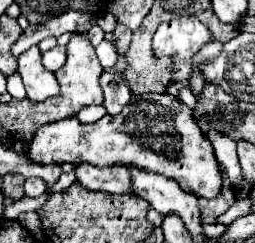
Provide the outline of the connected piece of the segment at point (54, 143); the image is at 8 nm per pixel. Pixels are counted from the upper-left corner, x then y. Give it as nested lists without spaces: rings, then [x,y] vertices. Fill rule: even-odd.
[[[133,94],[121,114],[107,114],[93,124],[81,124],[75,116],[57,120],[57,124],[43,124],[37,136],[33,136],[27,154],[33,158],[33,164],[135,164],[163,174],[175,180],[183,190],[207,200],[215,198],[223,188],[221,166],[193,110],[169,94]]]

